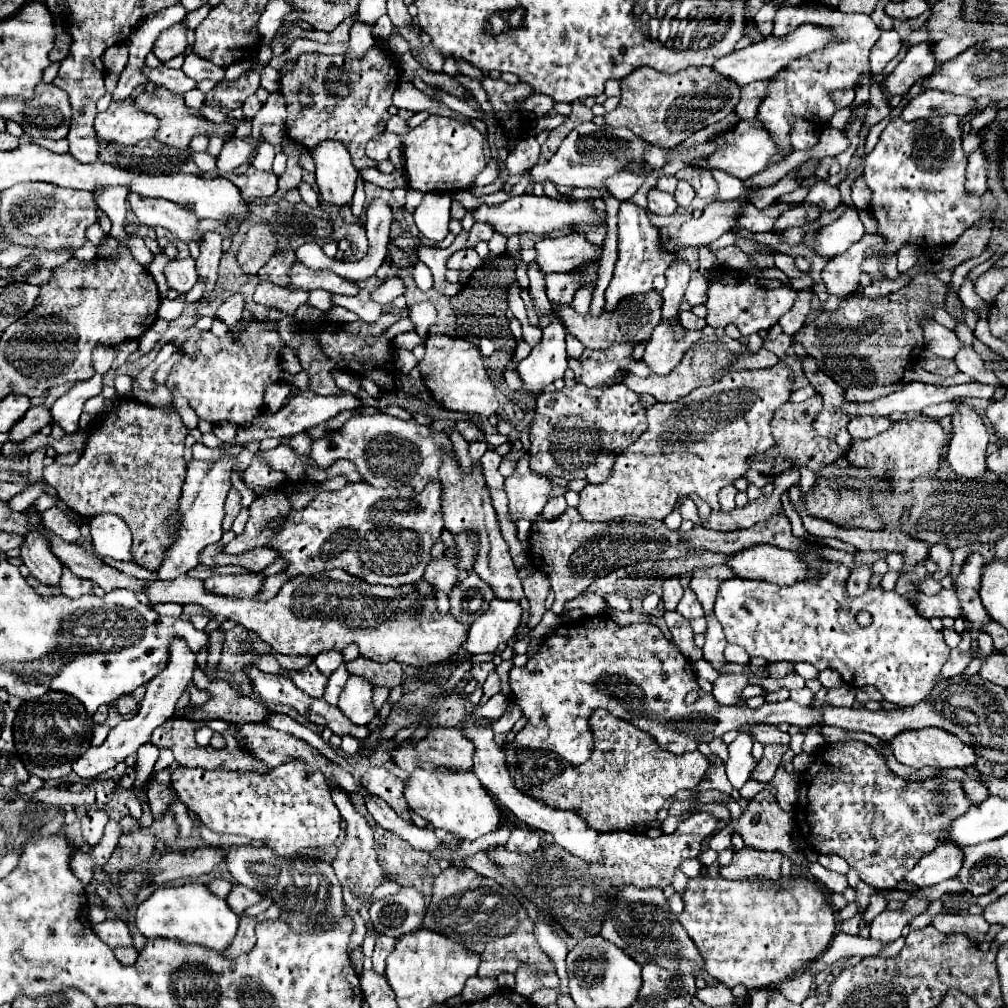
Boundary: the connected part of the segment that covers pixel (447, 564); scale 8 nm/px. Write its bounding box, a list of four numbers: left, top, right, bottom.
[424,555,458,595]

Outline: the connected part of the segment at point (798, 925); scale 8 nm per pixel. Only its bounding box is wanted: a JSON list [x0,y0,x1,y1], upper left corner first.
[678,875,836,989]

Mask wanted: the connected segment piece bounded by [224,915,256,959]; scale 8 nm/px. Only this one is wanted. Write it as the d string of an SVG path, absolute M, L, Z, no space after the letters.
M240 915L240 927L238 927L238 933L232 941L232 945L226 949L224 957L238 957L242 953L248 953L252 947L254 947L254 941L256 941L256 935L254 935L254 927L256 927L256 919L254 917L246 917L246 915Z

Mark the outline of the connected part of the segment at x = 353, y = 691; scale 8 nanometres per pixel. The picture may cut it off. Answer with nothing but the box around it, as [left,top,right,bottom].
[338,675,376,725]

